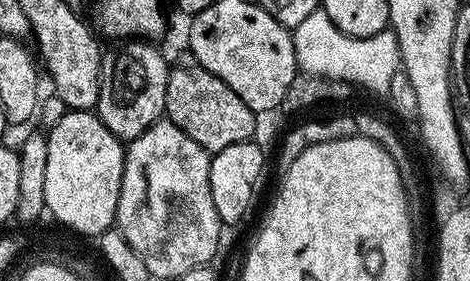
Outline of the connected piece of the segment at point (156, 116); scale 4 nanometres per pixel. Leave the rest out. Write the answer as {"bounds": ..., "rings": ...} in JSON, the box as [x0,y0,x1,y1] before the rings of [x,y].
{"bounds":[95,40,170,140],"rings":[[[125,40],[114,46],[117,47],[101,59],[101,87],[95,113],[116,138],[132,140],[162,121],[170,63],[153,47],[156,45],[141,40]]]}

